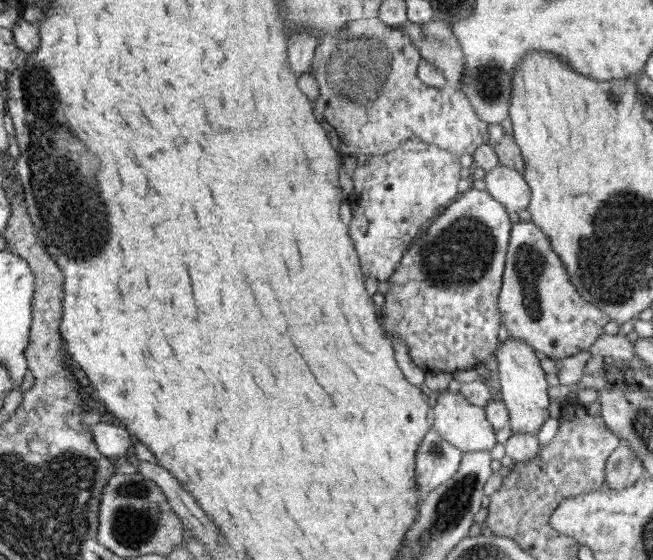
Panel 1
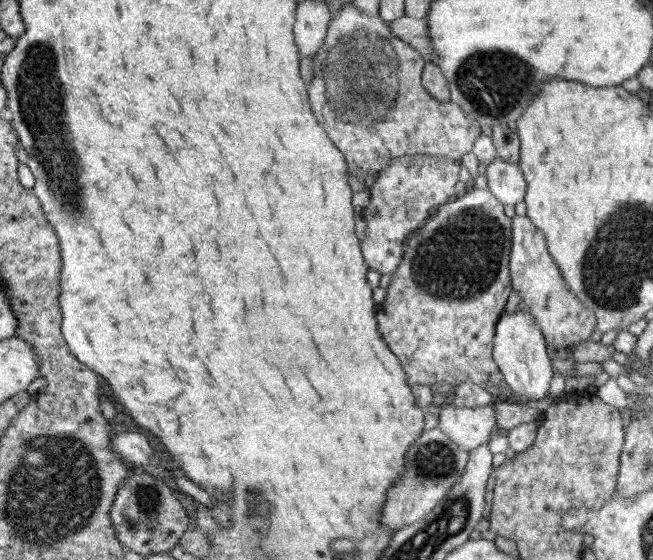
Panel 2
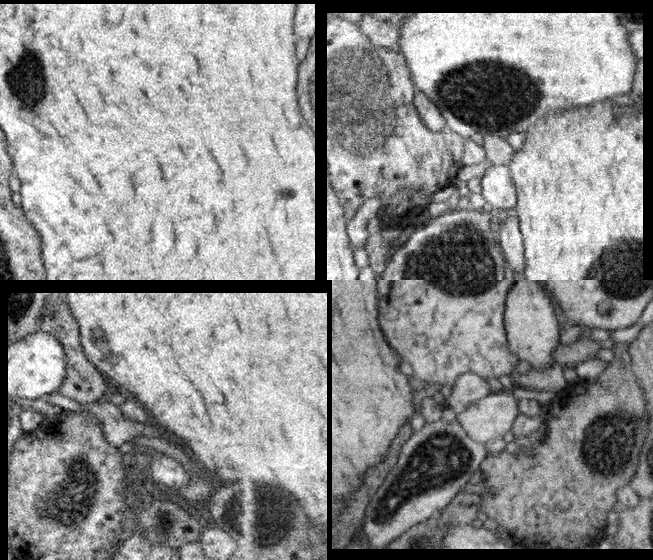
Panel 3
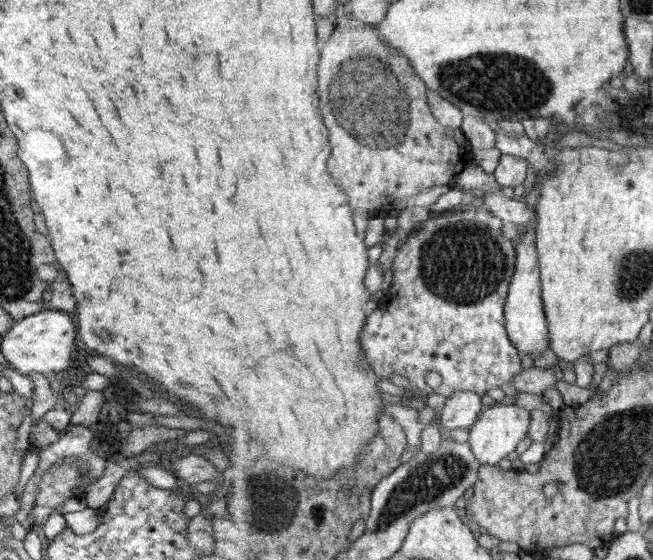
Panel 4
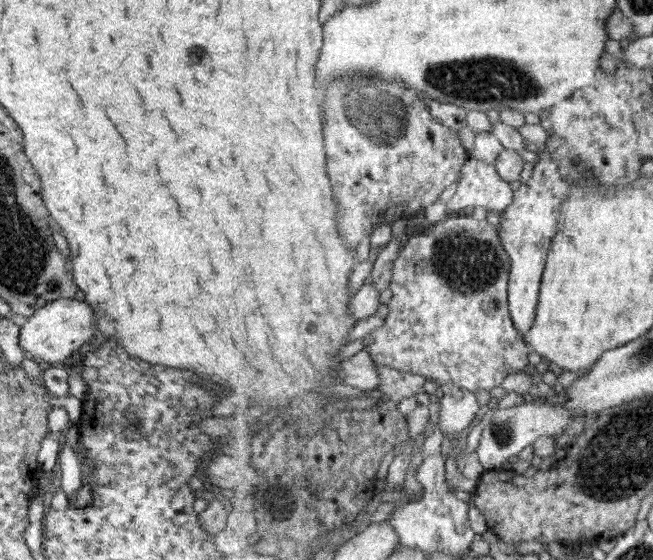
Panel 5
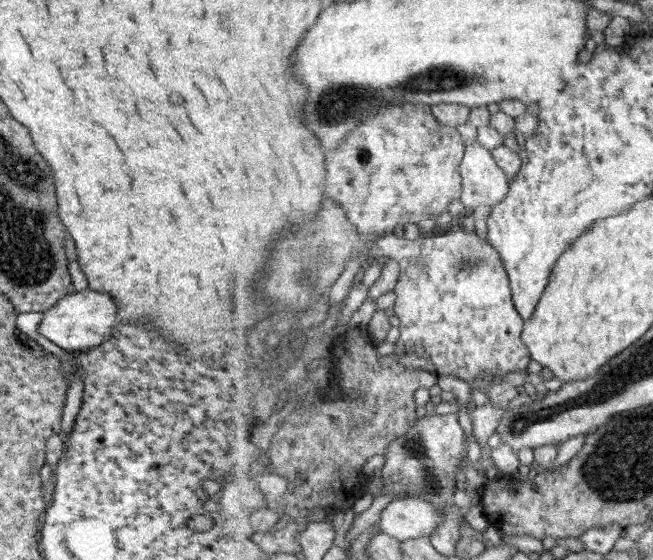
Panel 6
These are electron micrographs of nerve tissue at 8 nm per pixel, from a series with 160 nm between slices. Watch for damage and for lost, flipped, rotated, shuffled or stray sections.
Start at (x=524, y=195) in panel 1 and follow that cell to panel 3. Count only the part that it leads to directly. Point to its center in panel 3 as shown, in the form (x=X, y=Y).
(x=499, y=190)

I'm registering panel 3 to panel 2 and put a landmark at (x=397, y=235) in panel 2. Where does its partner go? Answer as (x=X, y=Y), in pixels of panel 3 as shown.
(x=387, y=247)

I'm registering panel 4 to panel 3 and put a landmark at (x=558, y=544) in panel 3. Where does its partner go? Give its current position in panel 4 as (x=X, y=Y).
(x=553, y=555)

